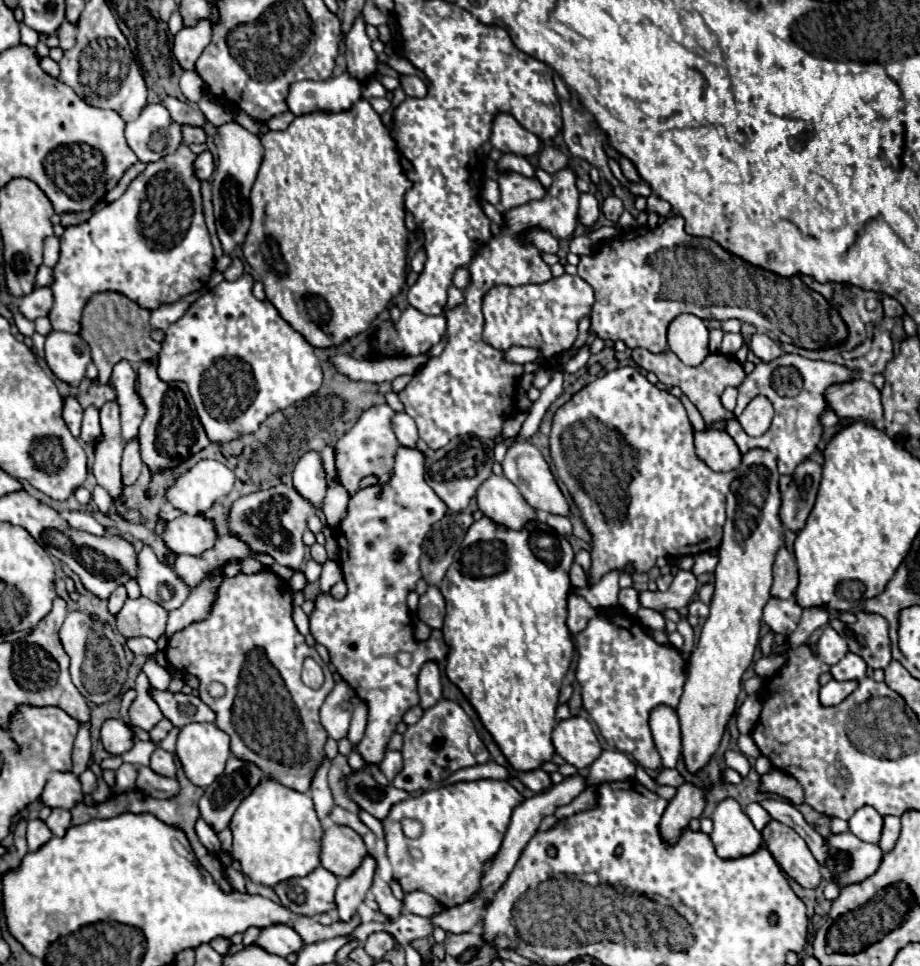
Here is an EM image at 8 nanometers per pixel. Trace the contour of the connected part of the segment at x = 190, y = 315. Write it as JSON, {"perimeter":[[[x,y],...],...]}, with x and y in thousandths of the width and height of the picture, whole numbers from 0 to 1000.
{"perimeter":[[[265,282],[259,290],[254,292],[248,292],[248,290],[241,290],[233,300],[224,302],[222,306],[217,306],[213,311],[213,315],[209,315],[202,325],[191,331],[183,342],[180,342],[180,348],[178,348],[178,354],[176,354],[176,362],[174,362],[174,369],[172,369],[172,389],[178,393],[178,395],[202,395],[204,398],[204,404],[207,404],[207,410],[213,418],[213,427],[220,435],[220,441],[226,449],[226,453],[230,458],[248,458],[248,455],[254,455],[263,449],[272,449],[272,447],[278,447],[278,443],[298,427],[302,424],[309,424],[311,420],[324,416],[324,414],[330,414],[335,410],[339,410],[348,398],[350,398],[350,383],[348,383],[348,375],[346,371],[341,369],[341,360],[330,352],[330,348],[326,348],[326,344],[322,344],[311,331],[307,331],[307,327],[300,323],[300,319],[293,315],[293,313],[283,313],[278,311],[278,306],[274,304],[274,294],[276,294],[276,288],[274,284]]]}

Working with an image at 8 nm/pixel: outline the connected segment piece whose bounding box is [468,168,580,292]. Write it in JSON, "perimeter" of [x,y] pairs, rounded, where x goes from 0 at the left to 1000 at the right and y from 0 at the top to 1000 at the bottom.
{"perimeter":[[[613,174],[602,180],[602,188],[596,195],[593,203],[585,209],[574,209],[565,215],[548,217],[548,230],[541,234],[541,240],[535,242],[535,246],[520,255],[511,277],[511,288],[528,288],[528,302],[533,298],[550,294],[550,296],[567,296],[576,292],[593,292],[600,288],[598,275],[589,269],[587,259],[572,251],[570,244],[576,238],[589,236],[596,238],[604,248],[620,248],[624,244],[624,238],[628,234],[628,195],[626,195],[626,180],[622,174]]]}

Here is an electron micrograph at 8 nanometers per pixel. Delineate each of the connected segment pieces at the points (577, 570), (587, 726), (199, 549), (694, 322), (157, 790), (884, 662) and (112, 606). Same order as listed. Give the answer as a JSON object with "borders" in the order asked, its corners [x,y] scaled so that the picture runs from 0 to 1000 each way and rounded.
{"borders":[[[[622,584],[622,588],[620,588],[620,600],[622,600],[624,607],[630,607],[630,609],[639,607],[637,605],[637,594],[635,594],[635,590],[628,584]]],[[[628,741],[604,749],[600,758],[600,768],[604,781],[609,781],[617,791],[626,793],[628,797],[639,795],[654,778],[643,749]]],[[[196,532],[191,538],[183,540],[178,547],[178,563],[189,573],[209,573],[220,576],[224,569],[233,567],[235,542],[224,534],[204,534]]],[[[739,325],[726,337],[726,358],[746,377],[761,379],[772,366],[770,340],[754,325]]],[[[152,793],[148,814],[157,822],[167,824],[167,826],[185,826],[185,824],[193,822],[193,810],[191,810],[191,805],[174,803],[163,793]]],[[[937,631],[928,634],[928,638],[928,646],[907,640],[902,650],[907,650],[922,667],[922,673],[933,677],[946,692],[963,694],[963,689],[970,685],[965,644],[954,636],[941,636]]],[[[130,607],[130,609],[126,609],[126,611],[122,613],[122,617],[120,617],[120,621],[117,621],[117,631],[120,631],[122,636],[126,636],[126,634],[133,629],[135,621],[137,621],[137,609]]]]}

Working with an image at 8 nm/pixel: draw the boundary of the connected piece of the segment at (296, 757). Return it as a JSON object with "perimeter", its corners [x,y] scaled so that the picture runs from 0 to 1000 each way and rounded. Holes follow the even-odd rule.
{"perimeter":[[[243,586],[228,592],[237,594],[241,602],[226,640],[193,652],[183,663],[178,673],[180,683],[191,694],[211,698],[217,704],[217,723],[235,737],[235,752],[250,762],[254,783],[280,791],[300,810],[333,820],[352,785],[350,774],[357,760],[348,749],[346,735],[363,712],[361,696],[317,644],[317,611],[311,600],[296,590],[278,594],[259,592],[254,598],[241,590]],[[333,679],[346,683],[354,704],[346,714],[328,706],[328,727],[322,727],[311,706],[315,700],[326,700],[324,694],[328,694]],[[228,706],[243,708],[246,718],[230,723],[226,718]]]}

